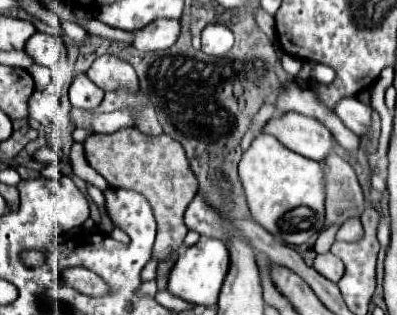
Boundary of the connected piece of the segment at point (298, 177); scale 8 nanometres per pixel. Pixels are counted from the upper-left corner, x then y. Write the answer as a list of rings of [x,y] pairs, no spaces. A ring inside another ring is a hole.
[[[258,134],[250,144],[250,148],[242,154],[242,160],[238,164],[238,174],[248,198],[248,208],[252,212],[252,218],[270,234],[280,236],[284,242],[292,246],[300,246],[324,228],[324,170],[320,162],[314,162],[310,158],[304,158],[288,150],[270,134]],[[298,206],[308,206],[314,212],[316,220],[308,230],[286,232],[282,224],[284,220],[282,216]]]

